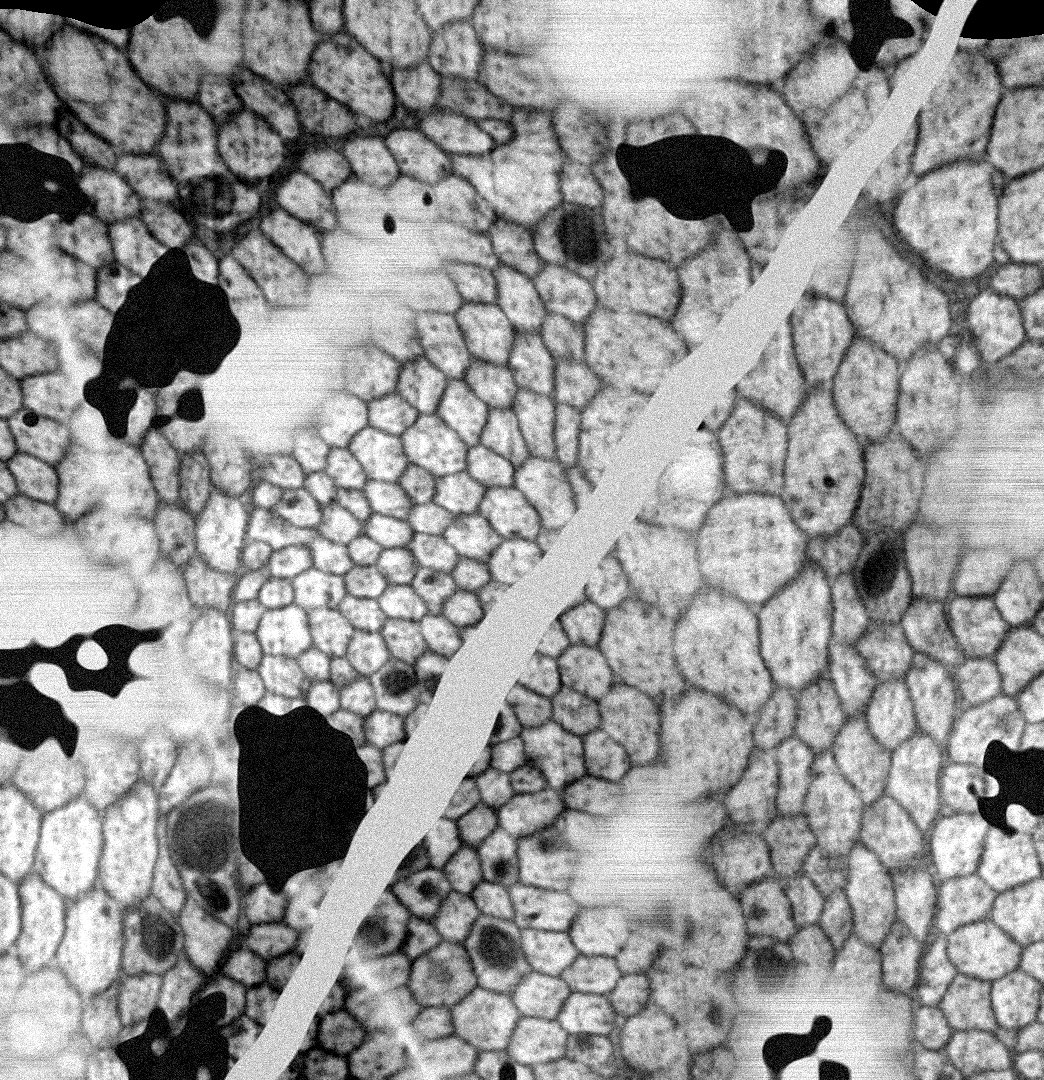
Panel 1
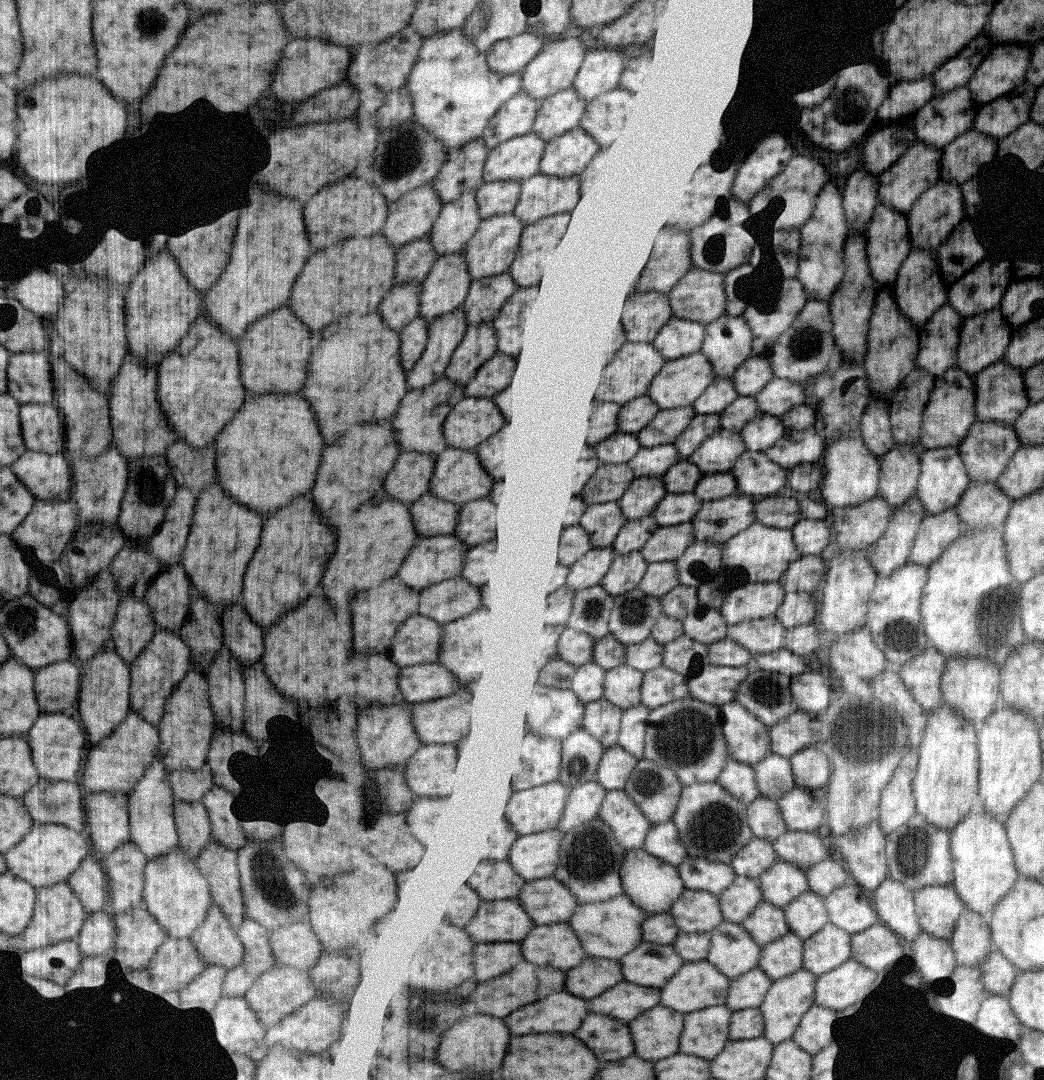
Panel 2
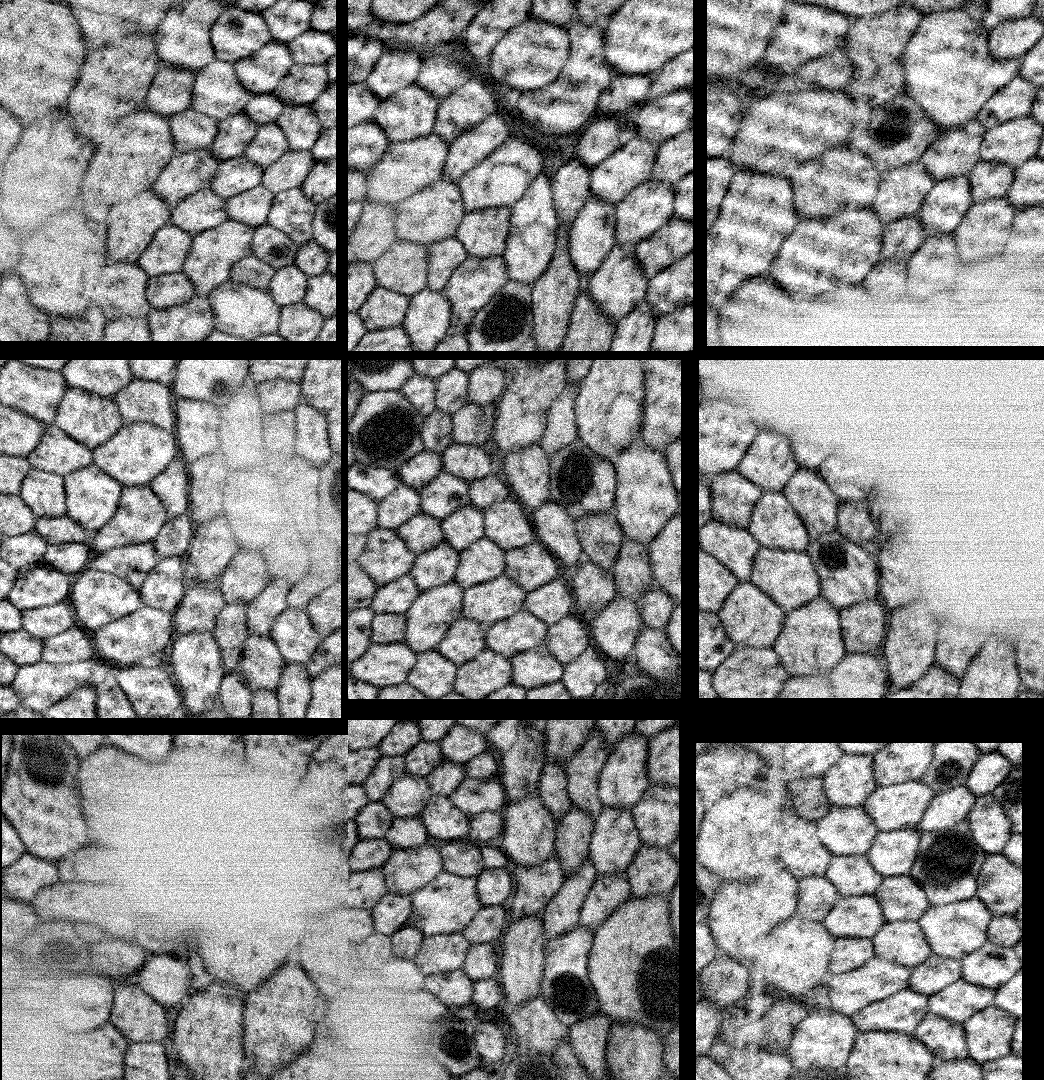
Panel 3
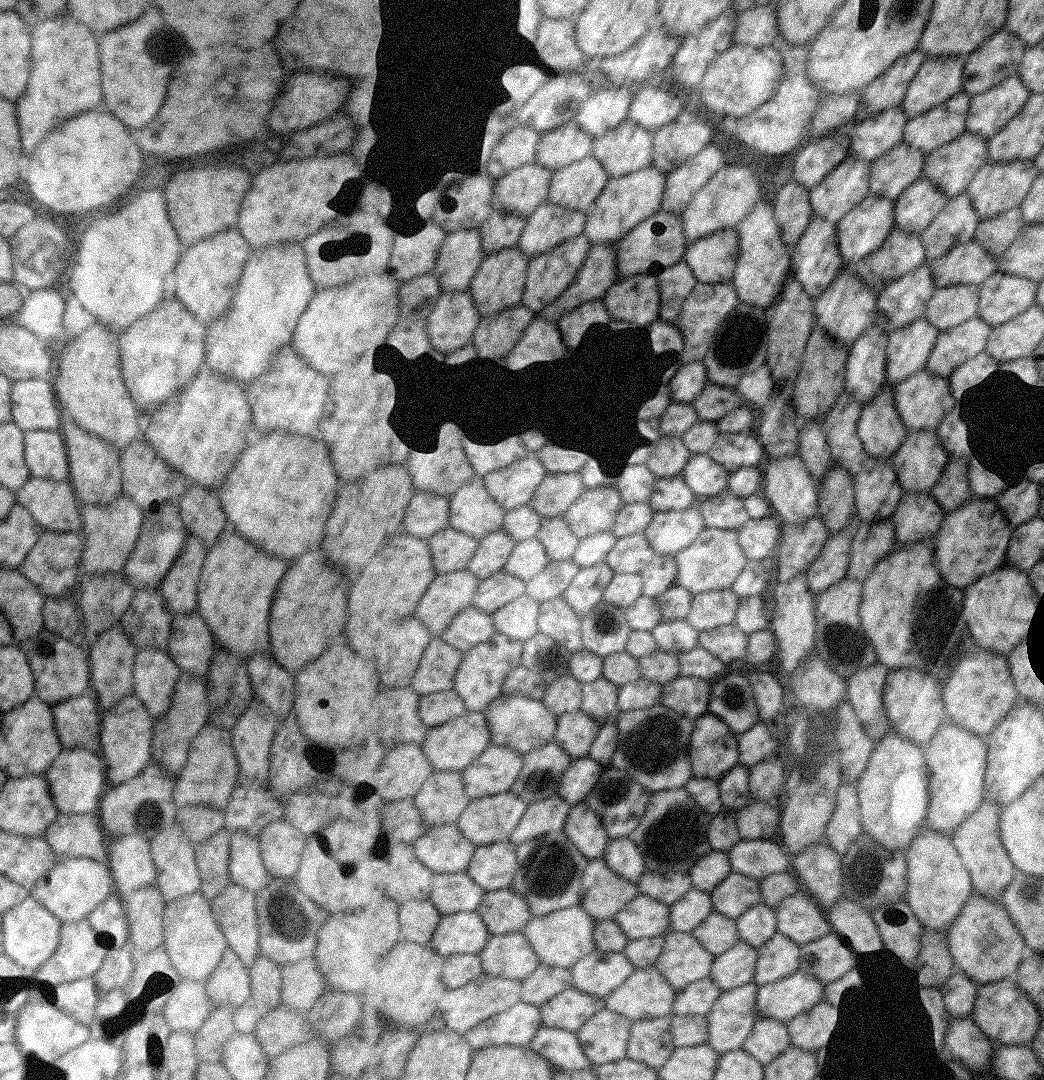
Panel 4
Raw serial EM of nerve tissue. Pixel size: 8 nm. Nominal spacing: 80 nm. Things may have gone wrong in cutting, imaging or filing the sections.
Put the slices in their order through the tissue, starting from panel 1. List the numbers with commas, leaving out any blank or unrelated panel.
1, 2, 3, 4

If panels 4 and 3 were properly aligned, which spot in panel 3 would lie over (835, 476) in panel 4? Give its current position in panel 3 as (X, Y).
(574, 832)

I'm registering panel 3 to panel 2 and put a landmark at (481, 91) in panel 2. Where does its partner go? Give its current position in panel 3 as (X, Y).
(984, 66)

